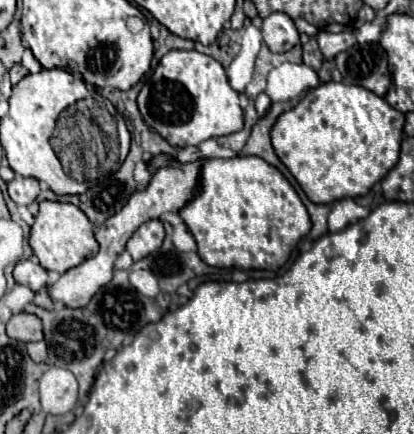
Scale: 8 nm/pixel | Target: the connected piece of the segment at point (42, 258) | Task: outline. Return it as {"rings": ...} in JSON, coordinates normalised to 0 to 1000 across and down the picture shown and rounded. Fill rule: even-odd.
{"rings":[[[109,461],[94,470],[94,493],[85,498],[85,516],[75,521],[70,567],[109,622],[152,631],[167,618],[181,618],[200,599],[234,585],[239,562],[225,548],[220,525],[225,525],[225,516],[210,507],[210,498],[186,475]]]}

